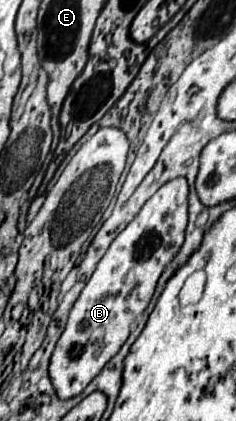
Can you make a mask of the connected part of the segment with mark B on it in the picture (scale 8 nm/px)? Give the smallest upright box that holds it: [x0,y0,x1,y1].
[50,176,188,400]

